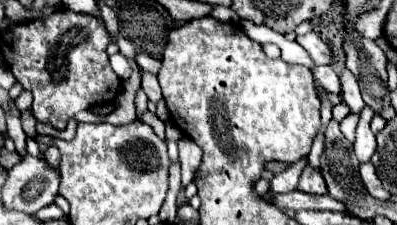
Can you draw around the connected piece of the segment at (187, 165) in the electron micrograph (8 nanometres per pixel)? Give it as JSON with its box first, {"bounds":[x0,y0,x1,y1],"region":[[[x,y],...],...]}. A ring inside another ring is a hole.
{"bounds":[177,138,202,207],"region":[[[181,138],[178,142],[179,159],[181,165],[181,191],[177,197],[177,207],[188,200],[185,197],[186,186],[194,180],[194,176],[202,160],[202,150],[196,143],[188,138]]]}

